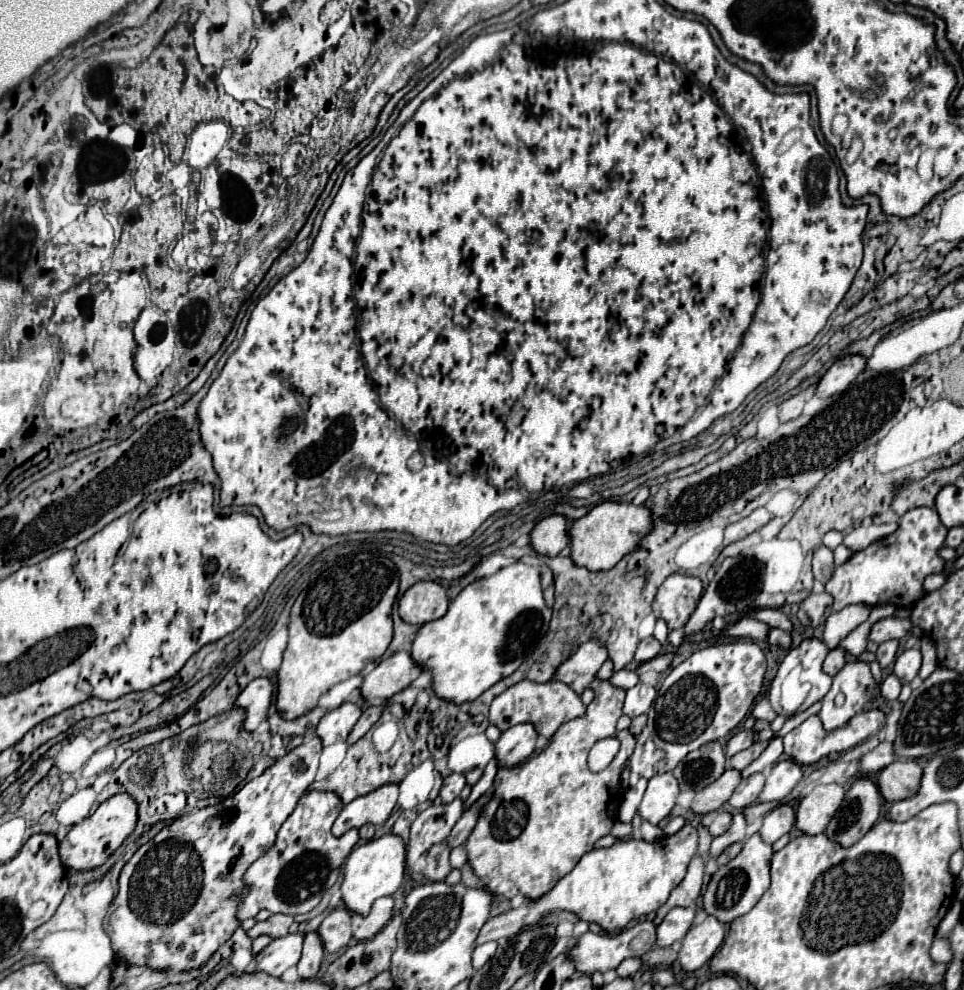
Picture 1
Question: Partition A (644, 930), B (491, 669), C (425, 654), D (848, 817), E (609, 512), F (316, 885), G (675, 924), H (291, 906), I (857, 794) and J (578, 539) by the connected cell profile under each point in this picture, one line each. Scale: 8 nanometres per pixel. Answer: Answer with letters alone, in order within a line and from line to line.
A
B C
D I
E J
F H
G

